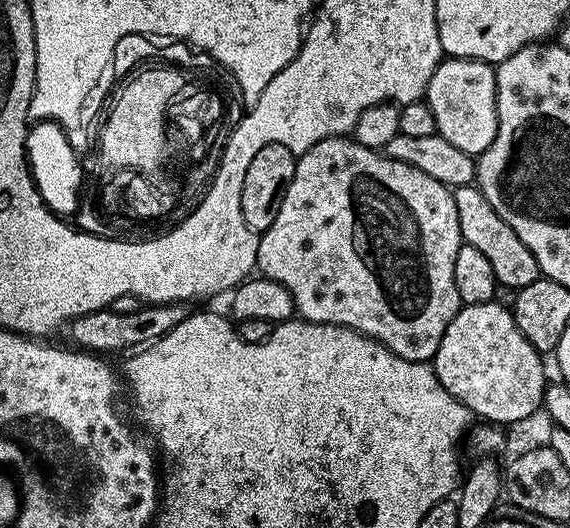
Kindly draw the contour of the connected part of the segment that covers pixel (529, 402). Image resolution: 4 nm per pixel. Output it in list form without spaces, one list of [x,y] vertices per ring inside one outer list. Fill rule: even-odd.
[[[491,302],[467,304],[458,309],[456,318],[452,318],[448,330],[444,330],[444,338],[436,350],[432,367],[444,390],[469,408],[475,417],[499,426],[509,426],[543,407],[548,379],[542,360],[543,357],[530,345],[528,338],[520,334],[513,311],[509,307],[501,308],[498,302]]]

